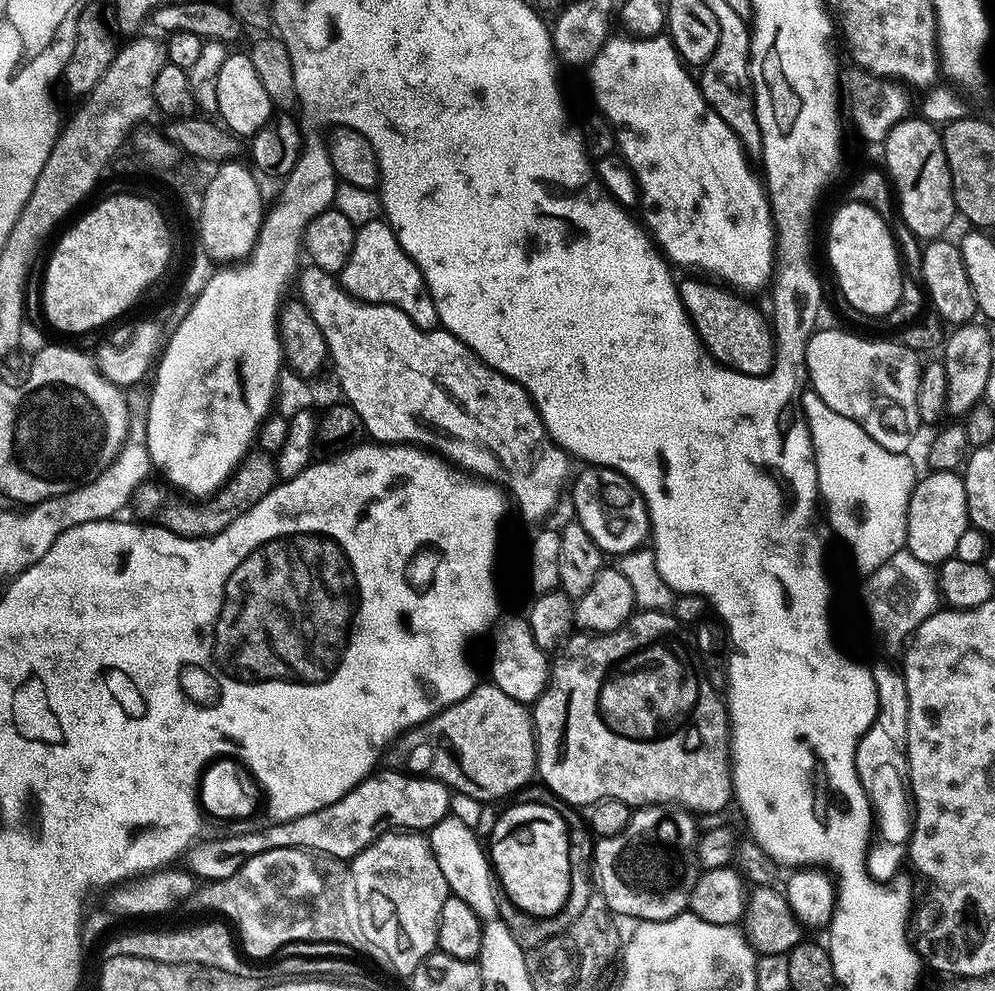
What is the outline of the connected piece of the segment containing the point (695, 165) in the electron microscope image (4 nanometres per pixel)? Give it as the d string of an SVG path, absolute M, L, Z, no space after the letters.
M631 34L623 35L609 35L602 50L592 59L587 72L589 71L588 80L592 83L592 96L596 99L597 106L600 107L597 108L599 115L603 116L613 129L619 130L621 128L621 132L618 132L618 152L621 152L619 155L629 171L632 172L636 187L639 189L638 208L644 211L643 227L654 241L657 249L677 269L679 269L678 267L697 268L700 271L697 273L707 274L719 281L721 285L732 290L739 290L744 294L758 291L767 280L769 283L773 279L774 265L777 262L776 226L772 221L772 206L769 203L763 179L758 175L757 169L756 172L752 169L752 164L748 161L750 159L749 153L734 134L734 130L730 130L730 126L726 126L726 122L722 122L722 118L709 109L708 103L705 102L704 96L700 93L697 77L688 73L691 72L689 65L680 59L676 47L672 45L667 35L661 34L651 38L637 38Z

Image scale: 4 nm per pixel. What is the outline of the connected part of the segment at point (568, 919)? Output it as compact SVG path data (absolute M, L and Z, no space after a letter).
M553 799L551 805L553 810L564 819L564 824L568 828L570 890L568 891L568 900L562 906L562 910L558 910L552 916L531 916L529 912L524 912L518 905L513 904L512 899L509 898L500 883L497 882L494 886L494 906L498 906L498 914L502 918L502 922L506 922L510 934L514 934L514 942L518 942L520 947L525 950L536 948L542 942L567 930L582 914L582 910L586 910L586 902L590 902L590 898L594 894L594 835L589 827L589 821L579 807L567 804L562 799Z

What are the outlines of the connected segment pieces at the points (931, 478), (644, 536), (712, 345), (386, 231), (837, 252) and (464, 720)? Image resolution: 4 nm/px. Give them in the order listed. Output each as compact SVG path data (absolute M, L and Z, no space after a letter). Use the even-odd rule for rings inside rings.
M933 472L921 475L912 489L906 522L906 551L922 562L939 566L955 557L958 538L968 529L964 477L956 472Z
M588 466L585 472L575 473L572 504L576 507L575 519L598 542L605 554L623 554L643 548L650 540L648 506L642 494L620 472L612 468ZM576 484L576 489L575 488Z
M704 278L696 279L700 280L688 280L679 285L680 301L704 349L717 364L741 377L769 375L774 365L774 332L769 323L768 326L764 323L763 314L735 291Z
M372 220L359 225L356 241L344 269L338 279L345 290L367 304L394 304L419 328L435 328L438 321L434 302L428 293L426 282L417 266L402 250L394 230L383 220Z
M849 199L847 203L833 214L832 221L828 224L828 260L832 263L832 272L836 275L836 284L840 287L845 302L864 316L883 318L898 304L906 279L905 273L900 273L900 256L896 253L896 240L888 229L889 221L877 214L869 204L861 204L859 200L854 199Z
M491 682L478 685L473 692L465 691L458 702L437 716L397 736L387 756L393 769L431 776L447 784L453 793L481 802L500 800L518 791L538 772L531 711Z

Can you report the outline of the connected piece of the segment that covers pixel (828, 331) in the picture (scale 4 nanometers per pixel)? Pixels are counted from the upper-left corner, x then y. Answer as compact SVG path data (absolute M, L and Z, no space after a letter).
M824 328L812 333L806 346L807 383L811 391L846 418L858 422L878 446L886 446L891 452L907 453L912 439L916 436L916 427L922 424L918 414L918 378L922 367L921 357L914 350L902 346L895 339L867 340L864 336L855 336L852 332L843 332L840 328Z

